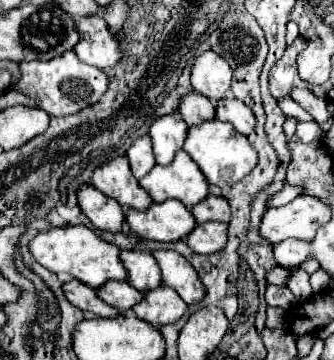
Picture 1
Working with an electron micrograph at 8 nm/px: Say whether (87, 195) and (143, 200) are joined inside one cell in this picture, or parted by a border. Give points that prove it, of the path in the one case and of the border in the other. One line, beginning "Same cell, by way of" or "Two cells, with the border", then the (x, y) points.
Two cells, with the border (91, 185), (94, 185), (108, 198), (118, 202), (126, 212)

